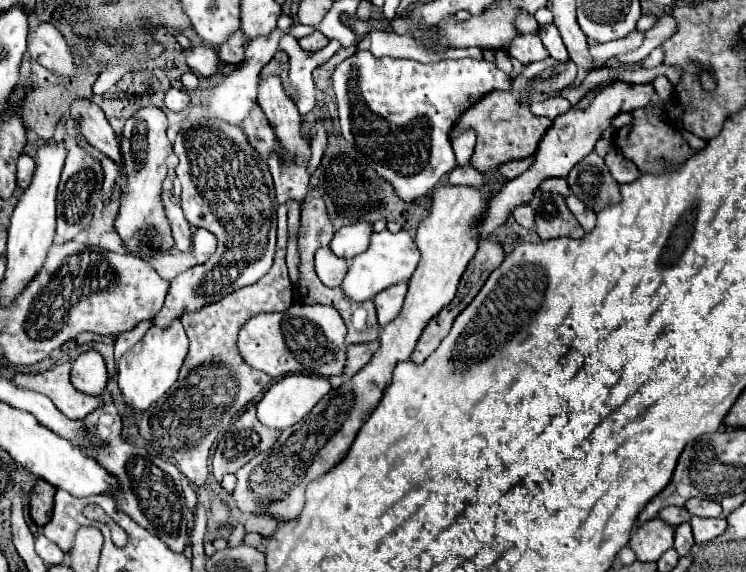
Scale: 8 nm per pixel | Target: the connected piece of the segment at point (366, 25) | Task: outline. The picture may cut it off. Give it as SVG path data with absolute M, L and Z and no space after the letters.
M345 13L347 15L347 21L345 25L351 27L355 31L355 43L359 43L367 33L371 31L385 31L385 33L391 33L393 27L389 29L389 21L387 19L359 19L355 13Z

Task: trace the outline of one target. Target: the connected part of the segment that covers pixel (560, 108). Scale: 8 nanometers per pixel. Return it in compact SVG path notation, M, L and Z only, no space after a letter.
M551 97L551 99L543 99L543 101L537 101L537 103L531 103L529 109L531 109L533 115L555 119L557 115L561 115L563 111L569 109L569 101L565 97Z

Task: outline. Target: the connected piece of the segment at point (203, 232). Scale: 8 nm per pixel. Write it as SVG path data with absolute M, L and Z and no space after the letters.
M197 229L193 233L193 243L191 243L191 253L193 257L197 259L197 263L205 263L213 253L215 253L215 247L217 247L217 239L215 235L211 235L207 229Z

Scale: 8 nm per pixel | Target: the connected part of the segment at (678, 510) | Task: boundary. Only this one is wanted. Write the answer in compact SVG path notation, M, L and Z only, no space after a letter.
M671 505L671 507L665 507L665 509L659 511L659 519L663 519L665 523L669 523L671 527L677 527L677 525L689 521L691 515L689 515L689 511L687 511L685 507L675 507L675 505Z

